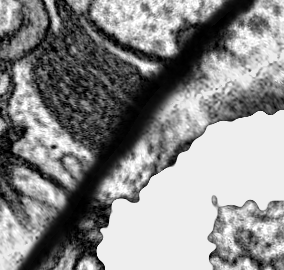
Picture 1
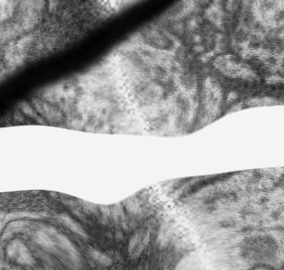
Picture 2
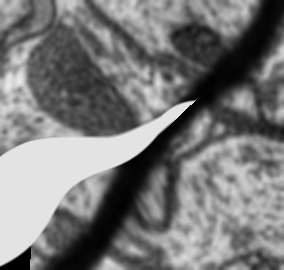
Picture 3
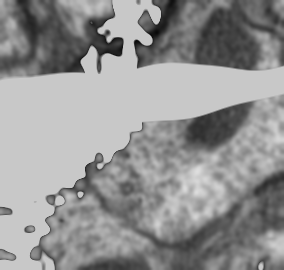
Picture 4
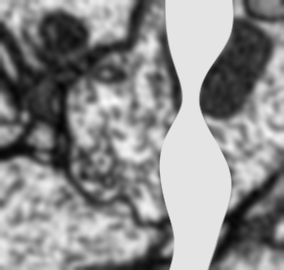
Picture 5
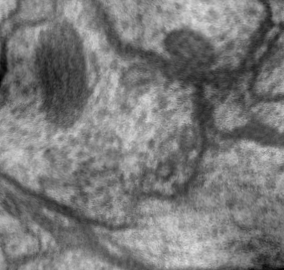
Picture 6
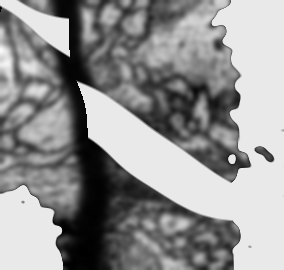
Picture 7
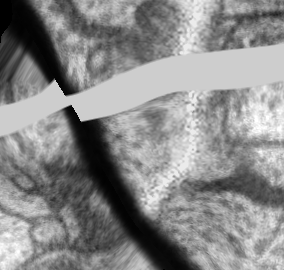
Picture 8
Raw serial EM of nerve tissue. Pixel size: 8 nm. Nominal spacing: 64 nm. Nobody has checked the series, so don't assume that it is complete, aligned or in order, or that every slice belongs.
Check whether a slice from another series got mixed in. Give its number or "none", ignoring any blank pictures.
7

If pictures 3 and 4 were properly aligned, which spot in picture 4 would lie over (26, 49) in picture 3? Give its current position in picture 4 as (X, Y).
(266, 41)

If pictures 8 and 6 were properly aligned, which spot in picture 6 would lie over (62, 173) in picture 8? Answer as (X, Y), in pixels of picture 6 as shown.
(2, 178)

